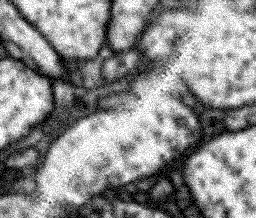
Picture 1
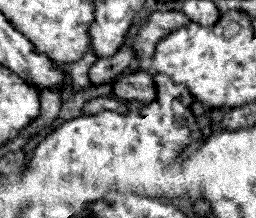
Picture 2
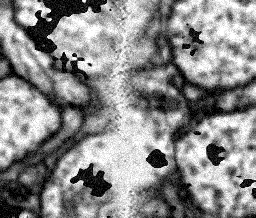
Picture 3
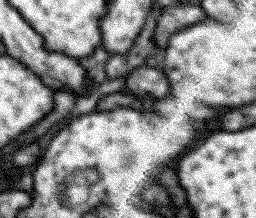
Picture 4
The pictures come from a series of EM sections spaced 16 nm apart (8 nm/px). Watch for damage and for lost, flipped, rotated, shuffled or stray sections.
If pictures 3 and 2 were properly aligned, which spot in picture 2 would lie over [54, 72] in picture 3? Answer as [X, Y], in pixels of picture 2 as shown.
[33, 58]

